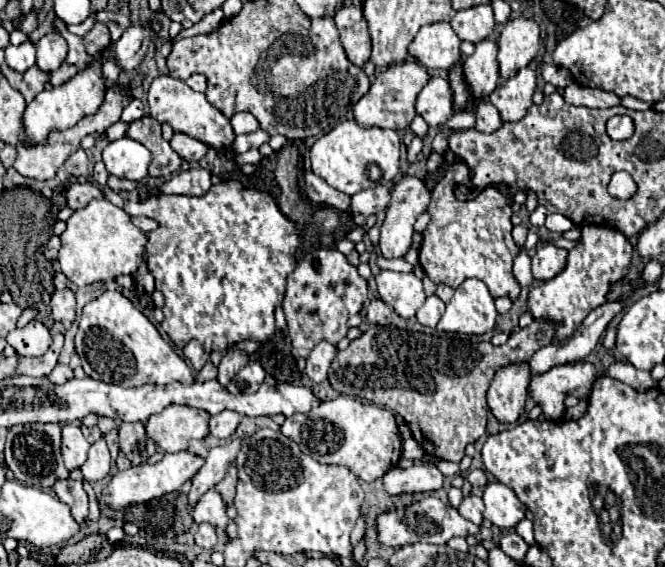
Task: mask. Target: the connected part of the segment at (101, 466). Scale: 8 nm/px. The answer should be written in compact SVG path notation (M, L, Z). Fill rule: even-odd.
M100 439L92 445L92 449L96 449L98 445L98 455L94 455L90 451L88 455L88 461L82 465L82 475L86 481L96 481L96 479L102 479L108 471L110 471L110 453L108 453L108 447L106 447L106 441Z

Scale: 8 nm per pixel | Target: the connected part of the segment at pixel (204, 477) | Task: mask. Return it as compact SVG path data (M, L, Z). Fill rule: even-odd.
M234 439L234 441L226 443L226 445L210 449L204 467L192 477L192 489L188 493L188 505L190 505L190 509L196 505L196 501L208 489L212 489L226 475L228 465L236 459L238 451L240 451L240 441L238 439Z

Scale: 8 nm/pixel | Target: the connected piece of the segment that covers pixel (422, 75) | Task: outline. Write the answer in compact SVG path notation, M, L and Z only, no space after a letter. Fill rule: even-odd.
M406 59L390 65L386 71L376 75L376 81L370 85L370 91L354 105L354 119L360 127L386 127L386 129L408 129L416 117L414 103L416 95L428 83L426 69L414 59Z

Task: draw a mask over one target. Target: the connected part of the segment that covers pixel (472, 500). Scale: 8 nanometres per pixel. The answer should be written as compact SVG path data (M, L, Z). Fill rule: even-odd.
M468 495L468 497L462 499L462 503L460 503L460 507L458 507L458 513L460 513L464 519L480 525L480 523L482 523L482 509L484 509L482 499L480 499L478 495Z

